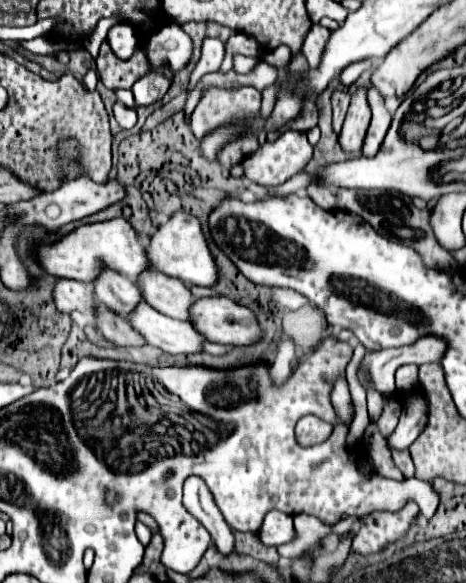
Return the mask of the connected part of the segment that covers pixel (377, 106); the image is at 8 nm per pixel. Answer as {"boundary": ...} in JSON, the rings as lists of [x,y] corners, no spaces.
{"boundary":[[[376,87],[368,89],[368,101],[370,101],[370,109],[372,109],[372,121],[370,121],[370,127],[368,127],[368,133],[364,139],[362,154],[372,157],[378,153],[378,149],[384,141],[392,115],[388,113],[388,109],[384,105],[384,97],[378,93]]]}

